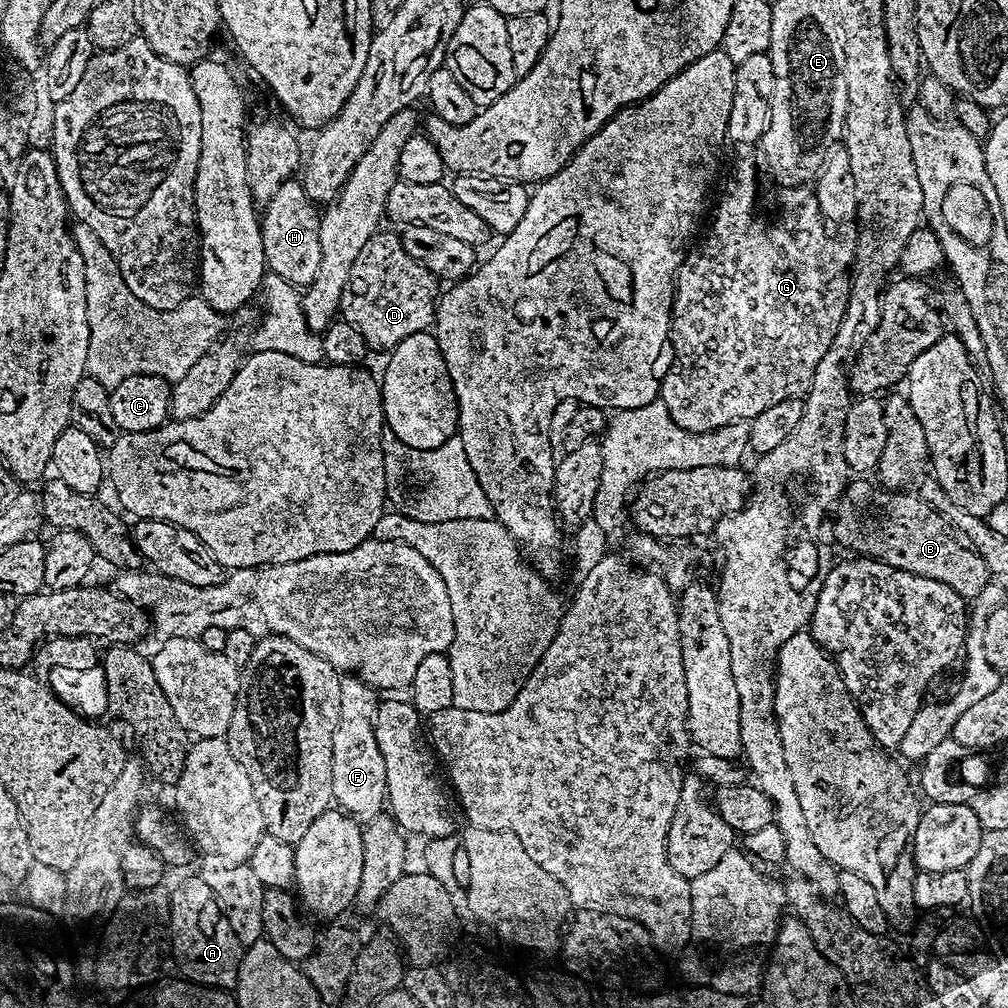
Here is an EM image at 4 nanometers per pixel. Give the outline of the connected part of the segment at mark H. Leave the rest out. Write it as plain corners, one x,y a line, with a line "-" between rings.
289,182
282,189
282,201
271,203
260,220
266,268
290,284
309,286
315,283
322,266
322,245
319,238
321,213
306,194
303,183

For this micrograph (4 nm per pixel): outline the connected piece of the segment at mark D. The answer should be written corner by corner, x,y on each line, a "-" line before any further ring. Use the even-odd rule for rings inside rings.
380,230
354,262
344,292
342,316
359,330
369,349
391,350
410,338
410,334
427,332
435,325
441,296
441,281
404,249
403,239
397,233
395,236

